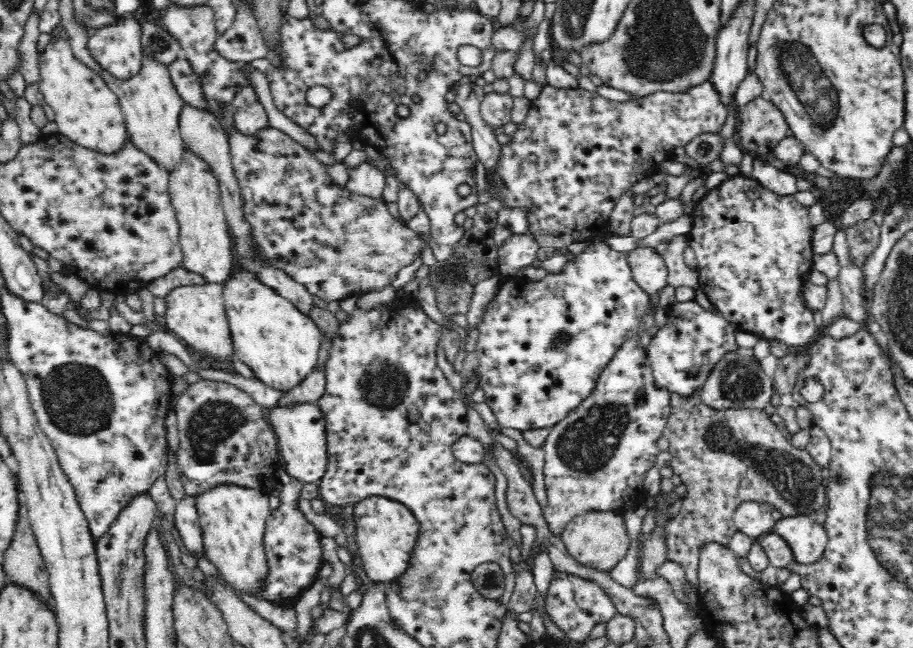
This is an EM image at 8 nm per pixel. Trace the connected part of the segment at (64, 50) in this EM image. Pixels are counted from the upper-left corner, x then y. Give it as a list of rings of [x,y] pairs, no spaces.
[[[60,30],[51,34],[50,42],[37,52],[40,69],[37,86],[44,101],[55,112],[58,133],[100,152],[112,152],[120,148],[128,136],[123,106],[104,78],[76,57],[71,42]]]

